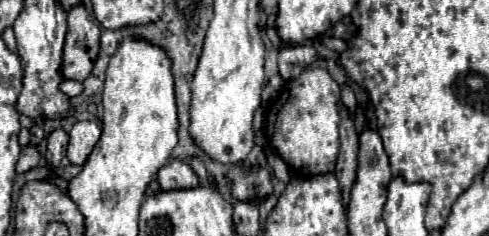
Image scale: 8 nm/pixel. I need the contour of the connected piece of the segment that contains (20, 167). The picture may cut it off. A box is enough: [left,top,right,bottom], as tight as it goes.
[16,146,40,174]

